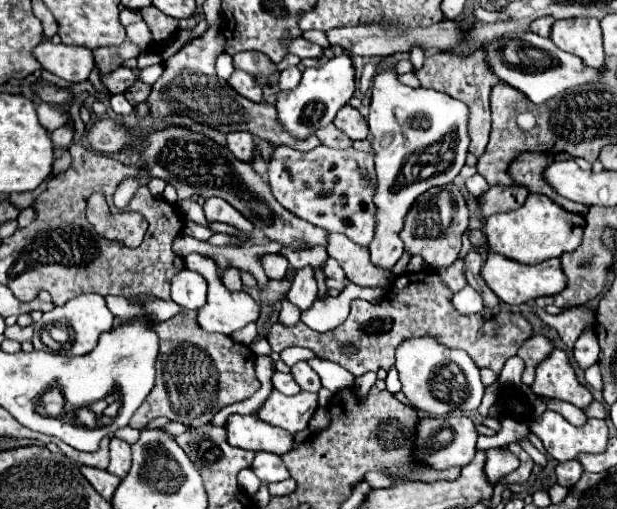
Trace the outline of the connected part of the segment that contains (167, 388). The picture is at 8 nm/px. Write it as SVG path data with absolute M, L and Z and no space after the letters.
M181 312L165 322L157 322L153 330L159 336L159 356L157 356L157 378L151 394L147 400L137 408L135 416L131 418L131 428L141 428L153 418L169 418L173 422L181 422L191 428L199 428L203 424L209 424L213 416L235 402L251 398L259 388L261 382L255 376L255 354L243 346L233 342L229 336L223 334L209 334L197 324L197 312Z

